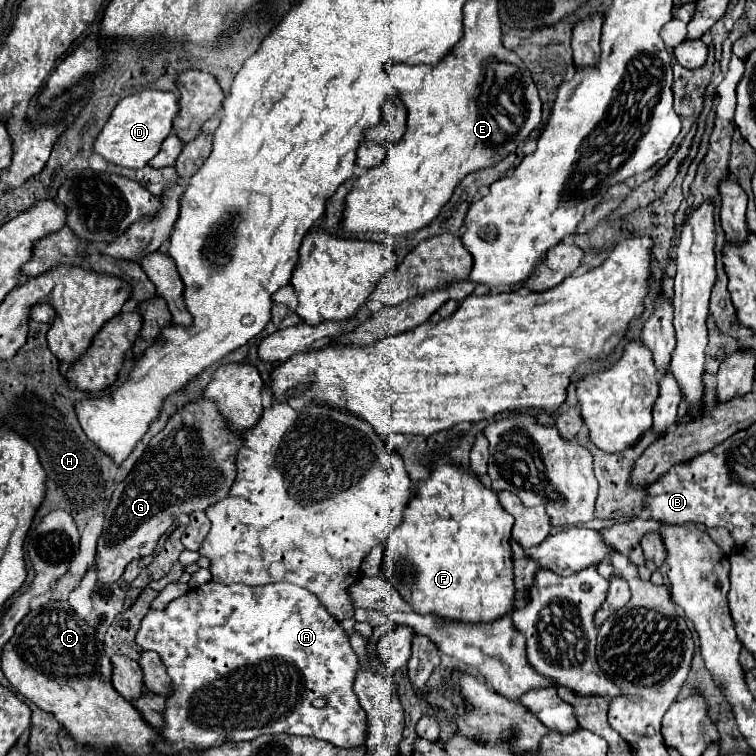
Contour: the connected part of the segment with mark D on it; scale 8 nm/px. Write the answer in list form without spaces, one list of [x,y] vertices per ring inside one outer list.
[[[151,89],[137,91],[117,103],[109,121],[93,141],[93,151],[99,153],[109,163],[129,169],[141,169],[149,163],[149,159],[155,157],[155,153],[161,149],[163,139],[171,133],[171,121],[177,115],[177,111],[179,105],[175,93]]]

